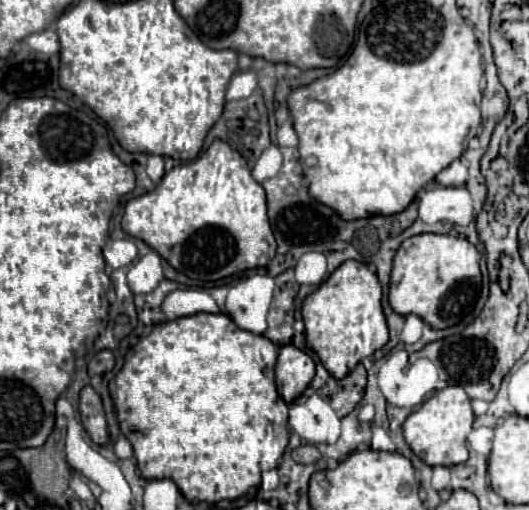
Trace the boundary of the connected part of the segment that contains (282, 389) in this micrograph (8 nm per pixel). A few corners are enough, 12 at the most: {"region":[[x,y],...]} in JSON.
{"region":[[293,345],[279,351],[275,383],[295,401],[315,375],[313,359]]}

